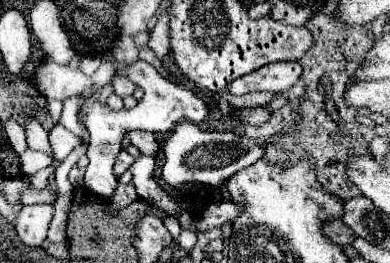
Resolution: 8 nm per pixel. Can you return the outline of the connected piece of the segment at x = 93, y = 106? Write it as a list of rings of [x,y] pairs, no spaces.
[[[114,57],[111,58],[111,63],[120,75],[128,77],[135,84],[149,84],[149,86],[143,86],[145,94],[137,102],[137,106],[131,108],[131,110],[113,112],[107,104],[103,104],[95,98],[85,98],[79,106],[77,114],[83,118],[83,124],[91,134],[91,140],[89,140],[89,146],[87,146],[89,166],[87,166],[87,172],[85,172],[85,186],[101,198],[109,198],[113,194],[113,190],[117,188],[117,178],[113,174],[113,162],[115,162],[115,156],[121,150],[121,140],[129,130],[147,130],[147,132],[155,132],[155,134],[167,134],[175,128],[175,124],[179,120],[189,120],[189,122],[199,124],[209,114],[207,104],[199,96],[195,96],[191,90],[187,90],[183,86],[171,84],[145,60],[139,58],[129,68],[123,68],[123,65],[119,64]]]

